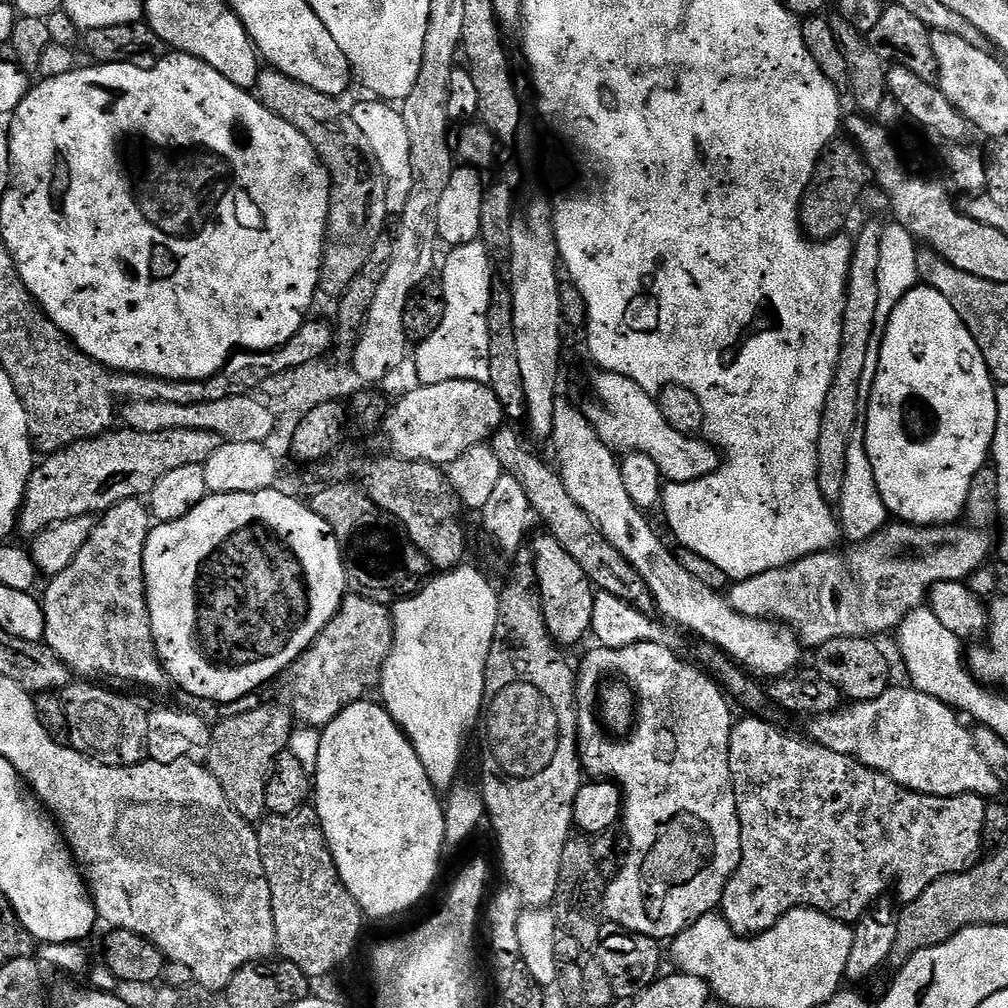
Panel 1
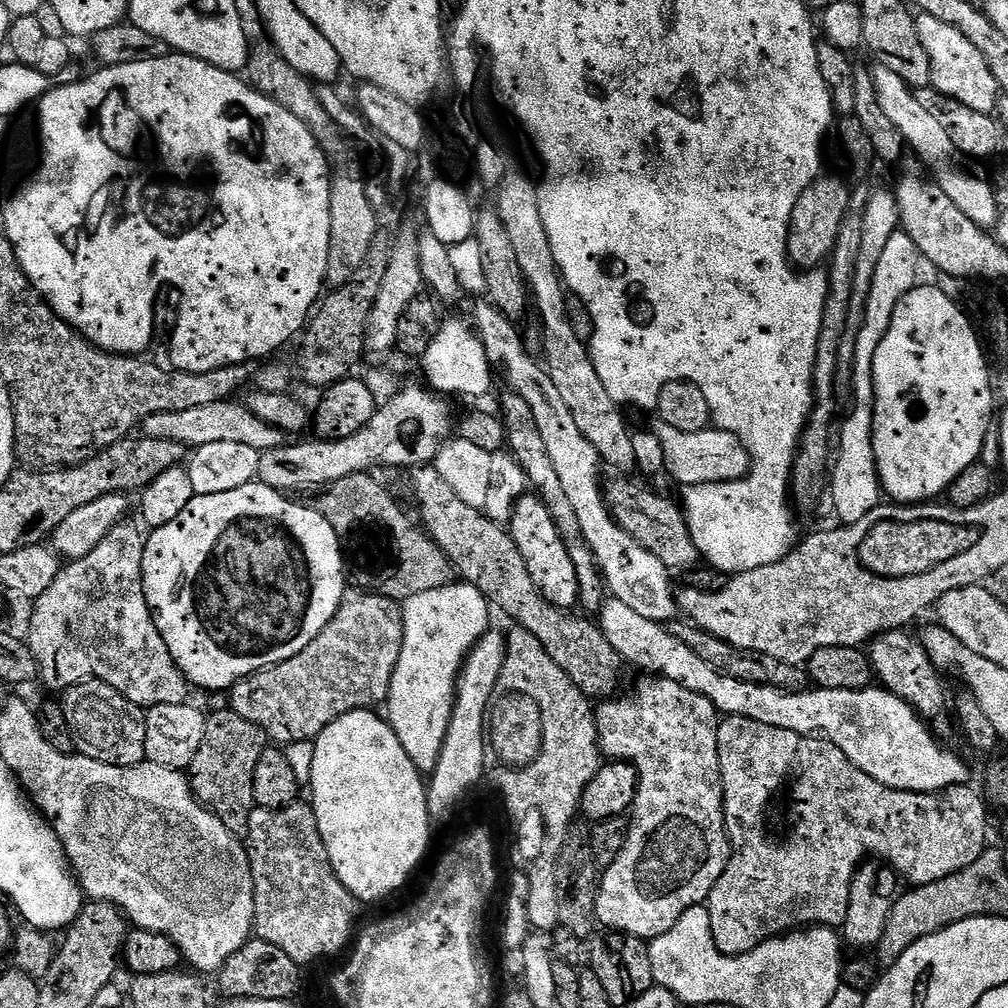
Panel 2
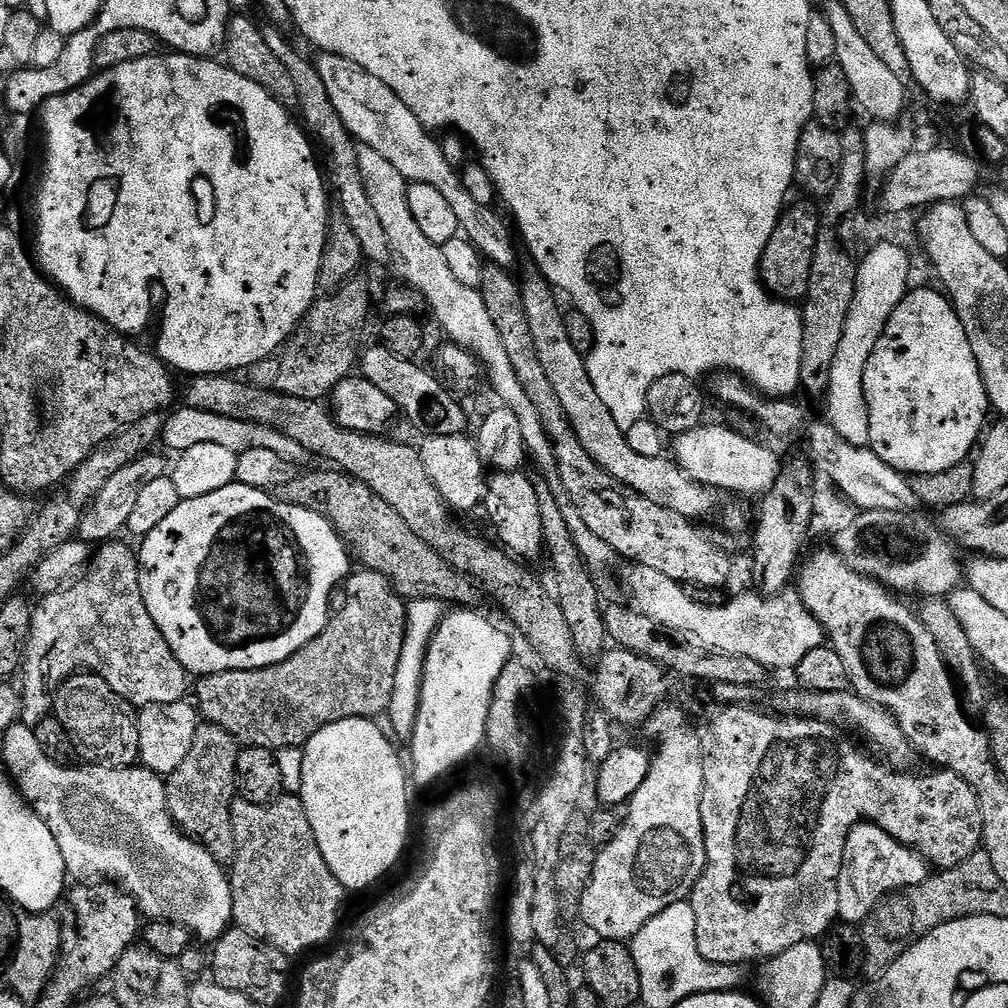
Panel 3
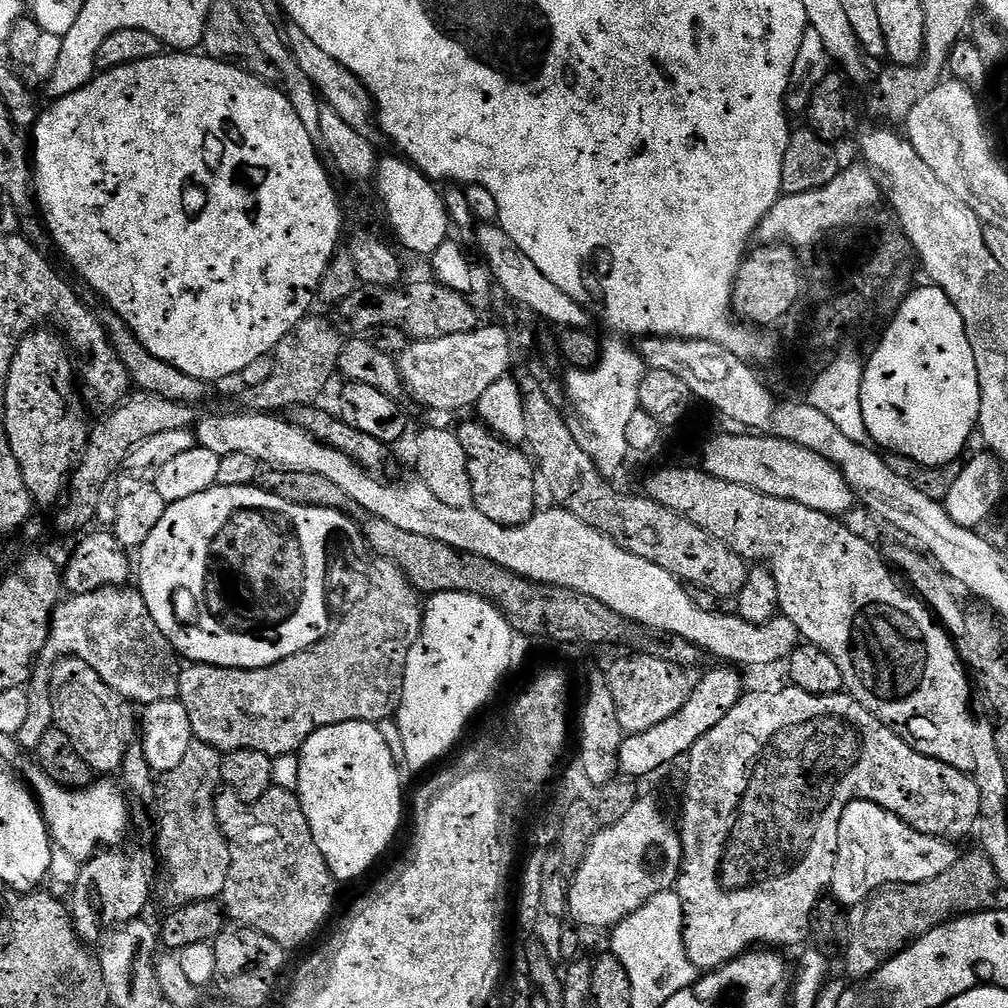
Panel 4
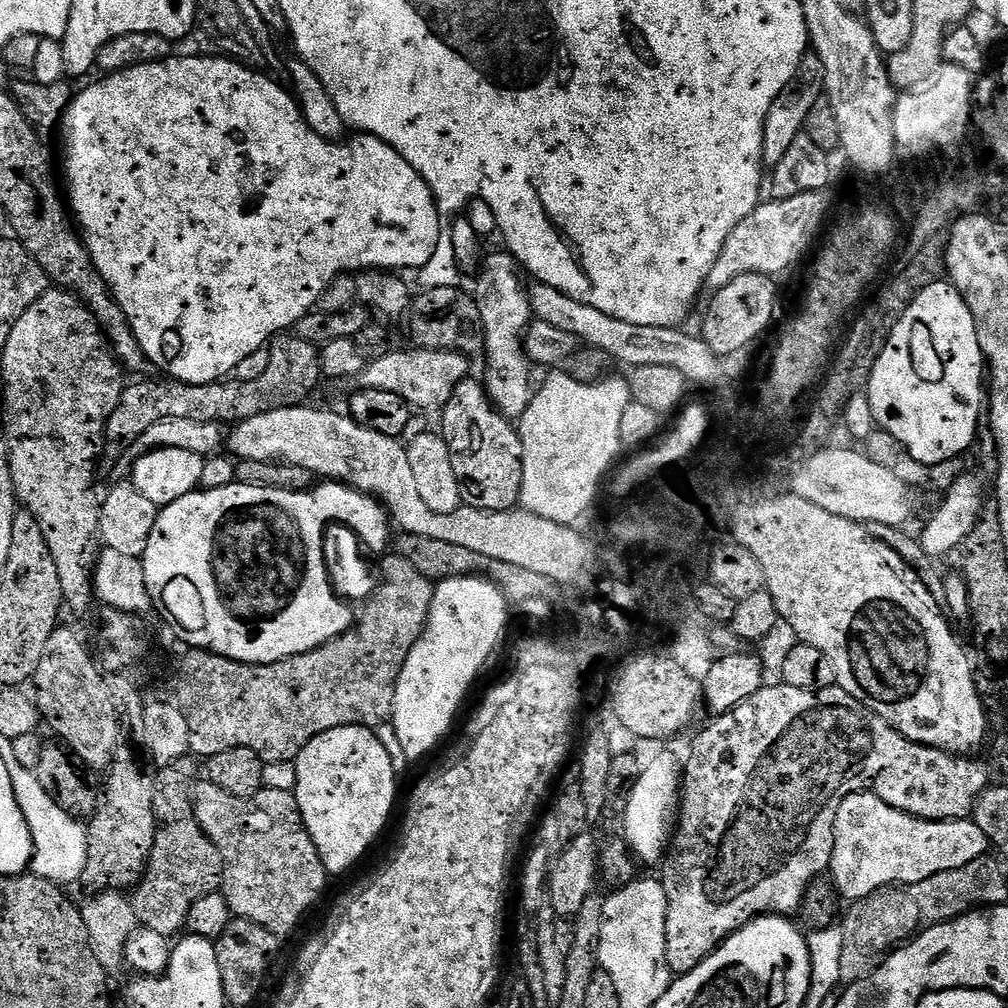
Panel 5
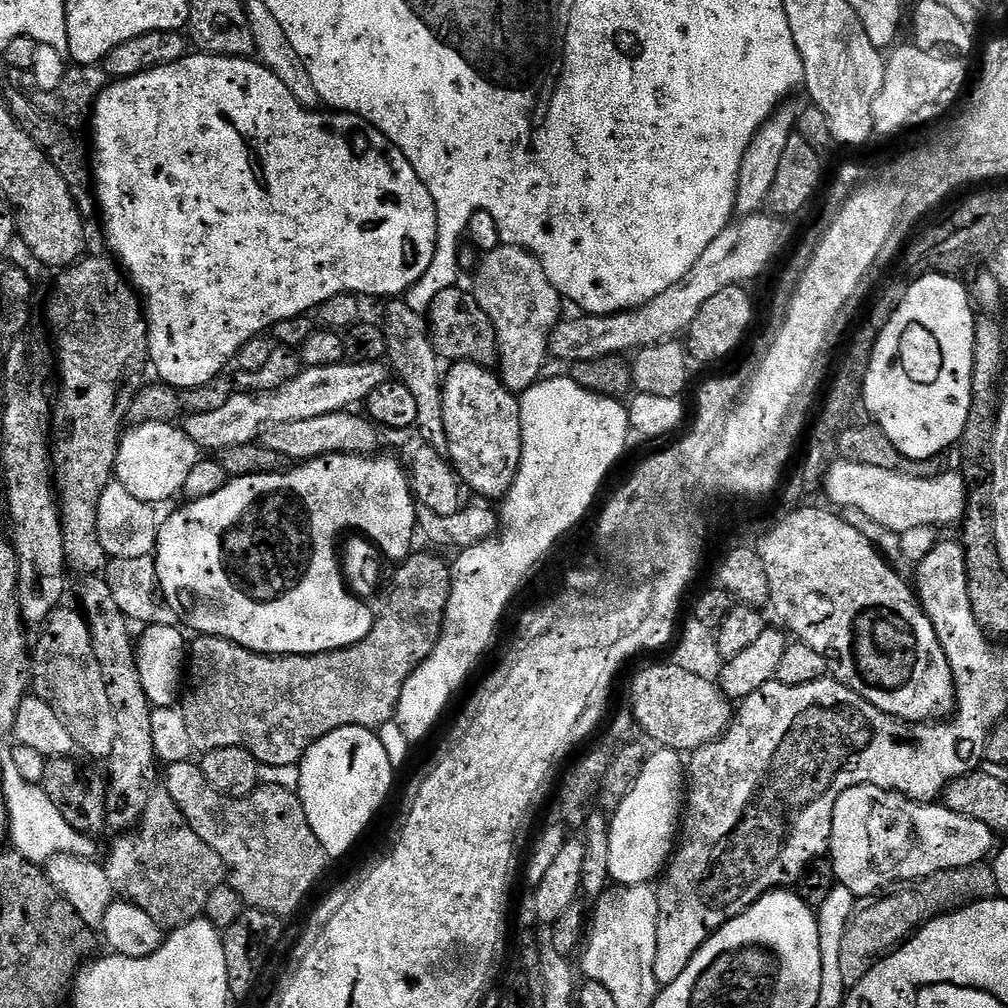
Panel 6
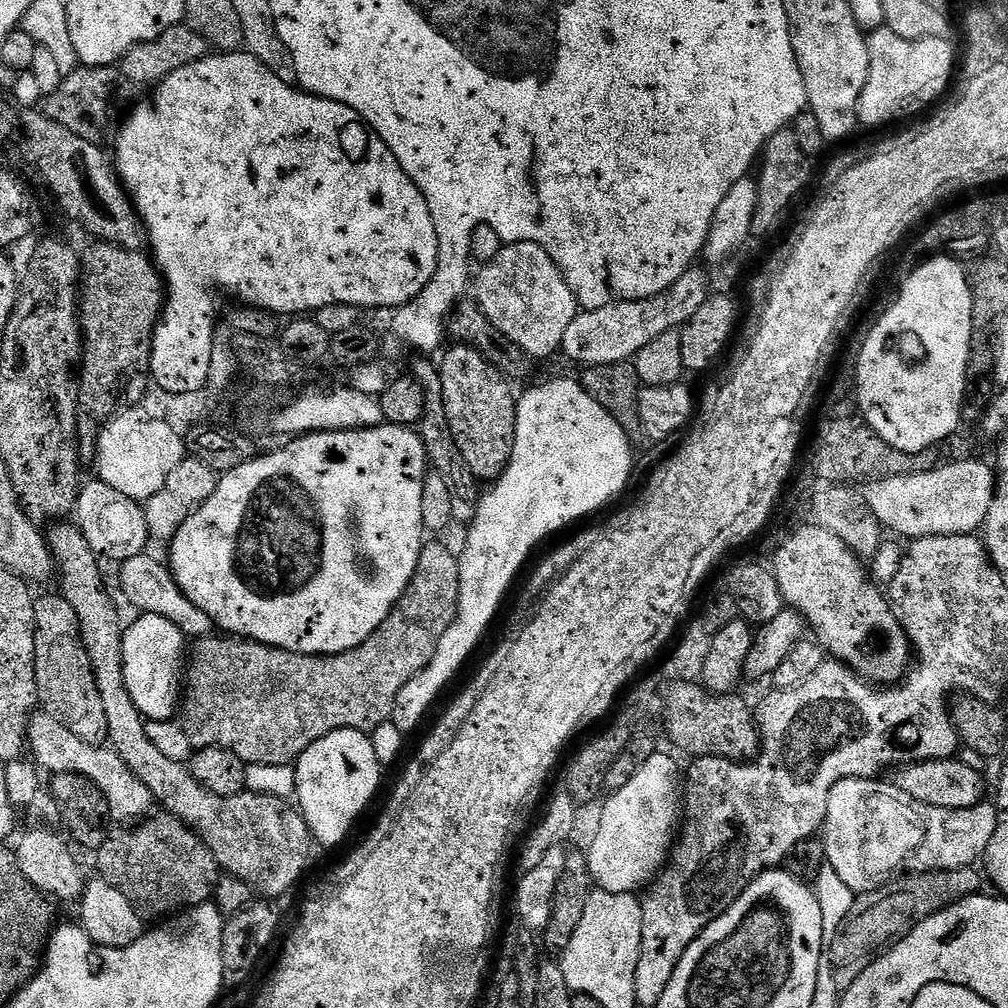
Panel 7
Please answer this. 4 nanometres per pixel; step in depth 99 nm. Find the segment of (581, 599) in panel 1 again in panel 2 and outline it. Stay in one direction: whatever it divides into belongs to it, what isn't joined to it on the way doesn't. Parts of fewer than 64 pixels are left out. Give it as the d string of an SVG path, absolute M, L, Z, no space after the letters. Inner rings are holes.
M539 495L521 496L514 506L510 531L526 562L526 570L530 570L530 578L534 578L534 586L538 586L542 598L546 598L546 602L556 608L575 609L579 598L577 571L574 570L567 548L559 536L558 526Z

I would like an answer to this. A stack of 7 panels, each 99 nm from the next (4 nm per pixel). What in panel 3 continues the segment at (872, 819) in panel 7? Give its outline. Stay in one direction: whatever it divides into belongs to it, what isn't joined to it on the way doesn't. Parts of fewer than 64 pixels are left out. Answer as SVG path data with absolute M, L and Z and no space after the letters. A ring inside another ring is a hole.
M867 822L855 824L848 834L844 869L840 872L840 920L845 924L863 925L877 904L901 888L926 882L930 865L913 848L898 842L886 830Z

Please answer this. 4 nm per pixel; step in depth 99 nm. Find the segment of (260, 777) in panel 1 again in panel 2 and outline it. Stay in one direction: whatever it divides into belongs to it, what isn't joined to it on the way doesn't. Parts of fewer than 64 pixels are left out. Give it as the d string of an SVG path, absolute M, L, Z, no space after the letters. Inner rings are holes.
M231 710L216 712L209 715L204 722L204 733L202 734L202 746L198 746L198 754L194 754L192 763L188 765L186 772L190 777L192 792L197 800L205 808L212 809L219 820L225 824L235 836L241 838L248 835L248 823L250 814L256 807L254 798L254 770L258 770L258 758L262 758L264 749L269 747L268 735L258 726L246 722L238 713Z

